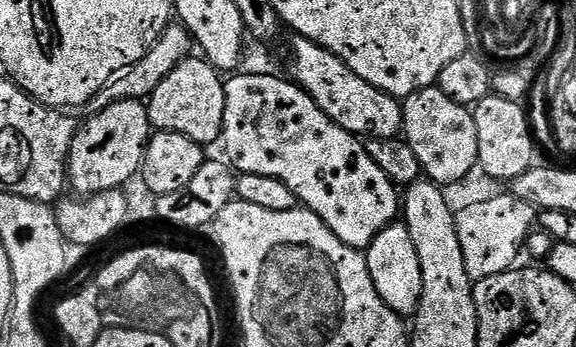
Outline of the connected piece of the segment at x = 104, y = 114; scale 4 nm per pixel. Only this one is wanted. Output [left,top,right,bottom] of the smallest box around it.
[68,100,152,197]

